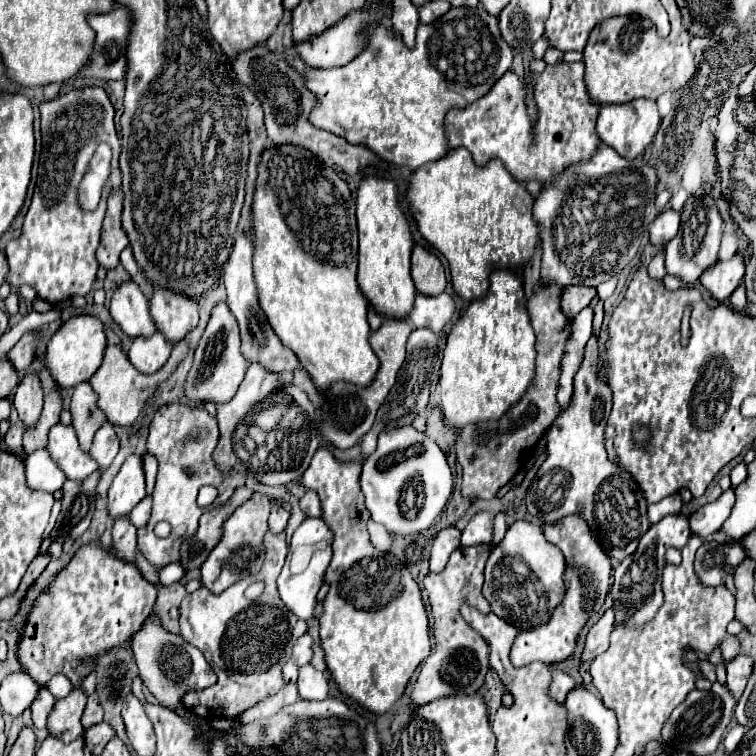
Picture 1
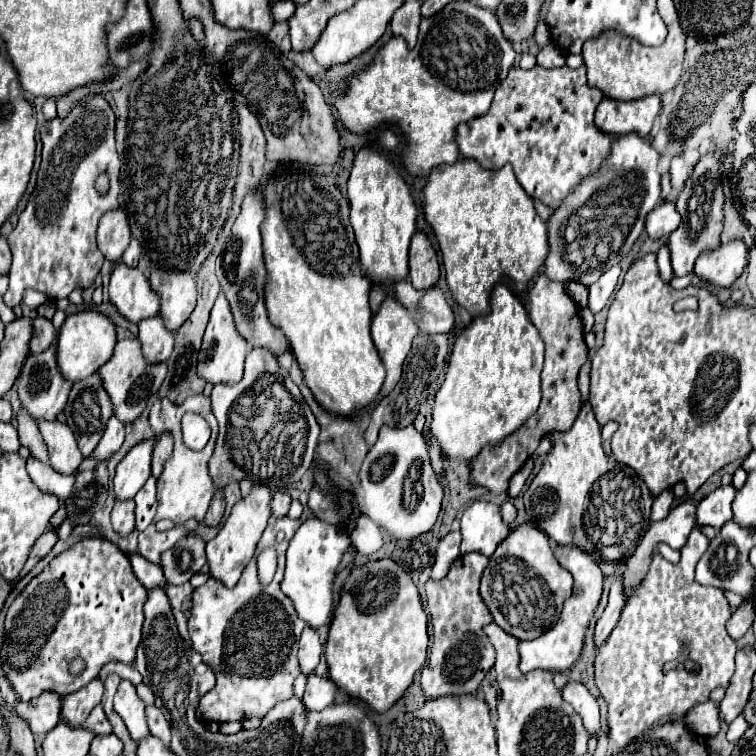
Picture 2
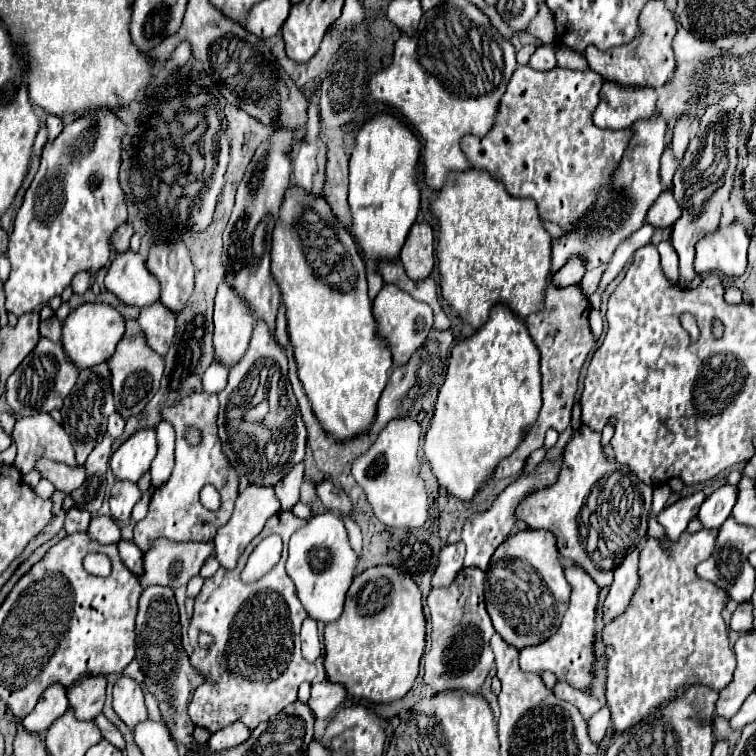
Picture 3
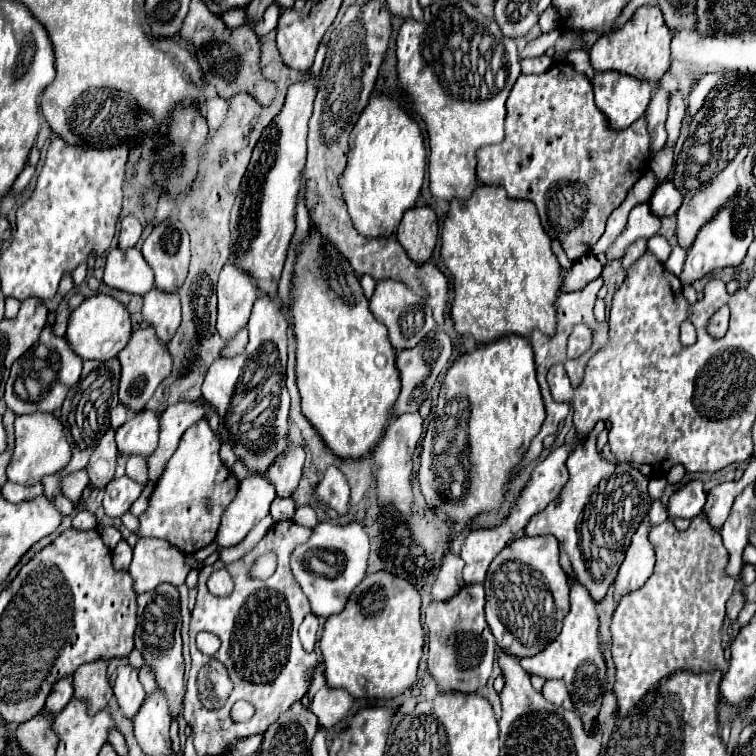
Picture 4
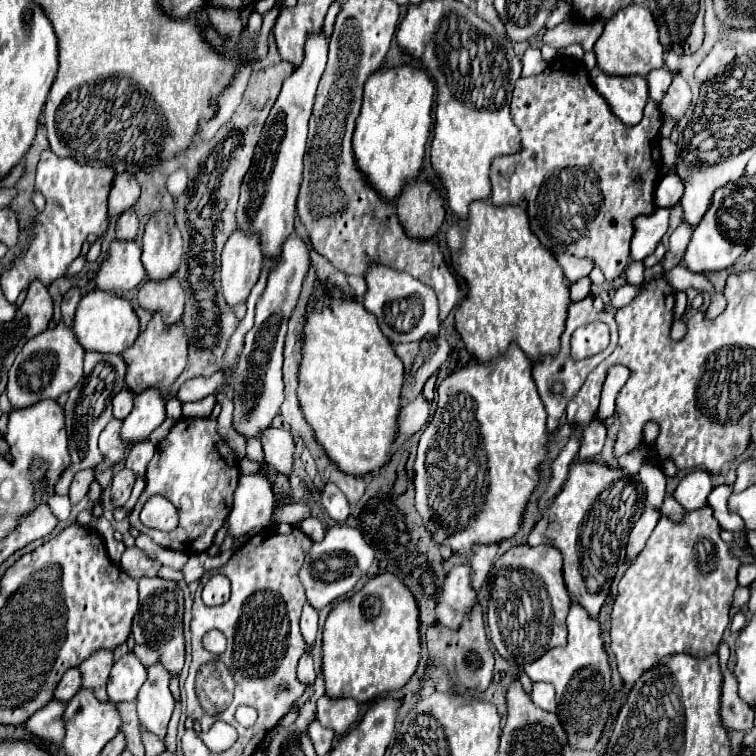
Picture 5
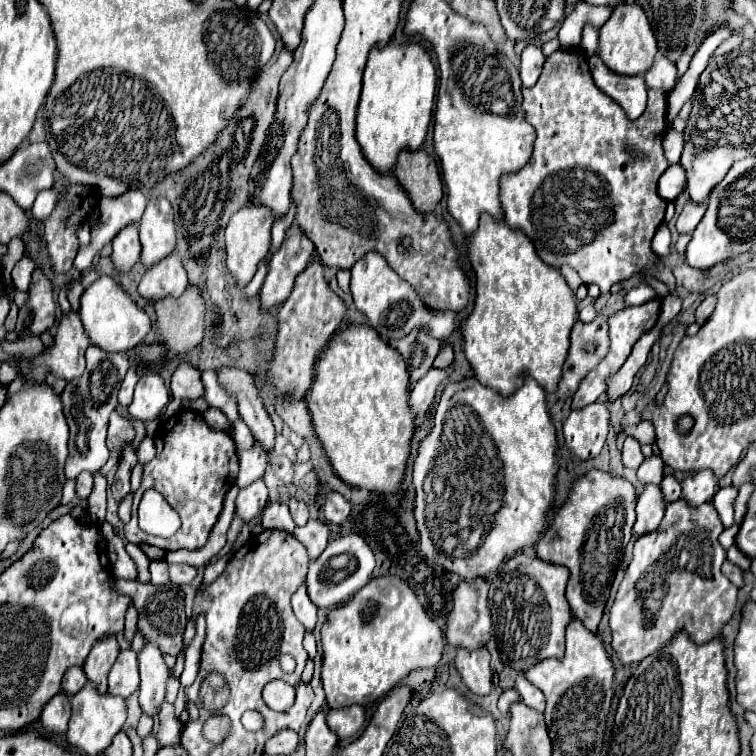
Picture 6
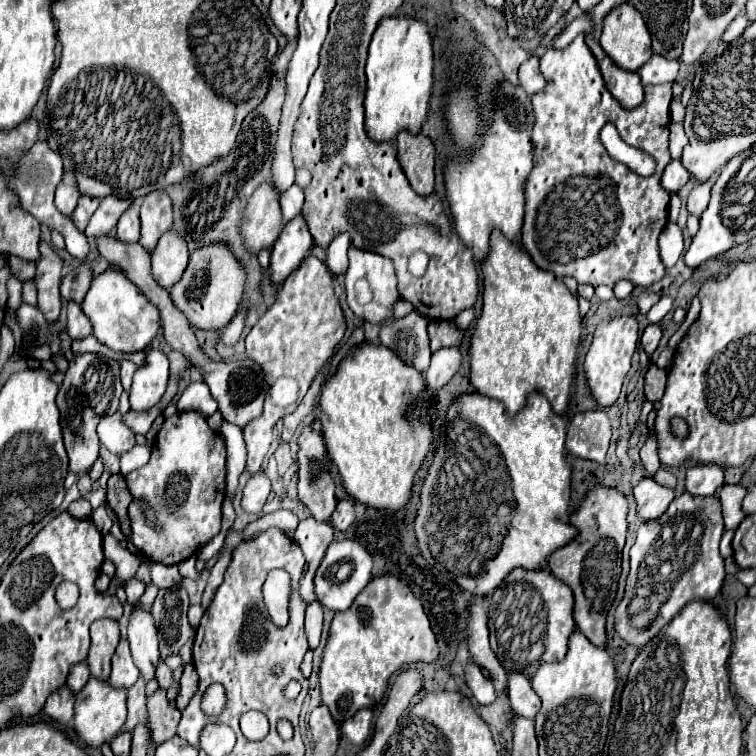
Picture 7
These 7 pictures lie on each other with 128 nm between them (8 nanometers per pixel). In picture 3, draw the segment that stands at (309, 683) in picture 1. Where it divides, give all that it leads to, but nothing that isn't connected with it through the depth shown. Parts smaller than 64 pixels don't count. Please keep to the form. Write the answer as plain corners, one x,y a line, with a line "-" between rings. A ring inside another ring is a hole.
324,680
320,684
312,684
308,706
316,718
330,718
344,698
346,698
344,686

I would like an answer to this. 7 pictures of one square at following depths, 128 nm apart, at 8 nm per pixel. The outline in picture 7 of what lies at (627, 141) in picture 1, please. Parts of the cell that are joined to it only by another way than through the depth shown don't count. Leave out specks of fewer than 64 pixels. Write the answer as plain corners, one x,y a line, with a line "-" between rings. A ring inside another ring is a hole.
590,34
586,36
586,44
588,44
590,52
594,54
594,58
598,60
598,66
602,70
602,78
606,82
608,92
622,104
622,108
626,108
626,110
638,108
640,102
644,100
644,86
640,82
640,76
634,74
634,72
622,70
620,66
616,66
604,54
604,50
598,44
598,40
594,40

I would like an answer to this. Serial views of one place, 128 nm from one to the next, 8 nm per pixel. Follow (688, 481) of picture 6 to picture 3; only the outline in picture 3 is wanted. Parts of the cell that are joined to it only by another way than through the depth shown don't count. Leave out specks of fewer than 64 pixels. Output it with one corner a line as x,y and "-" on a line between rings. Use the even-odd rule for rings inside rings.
696,492
696,494
692,494
692,496
686,496
686,498
682,498
682,500
678,500
678,502
672,504
672,506
664,508
664,512
660,512
660,516
658,516
656,520
664,526
668,538
670,538
672,542
678,540
680,534
686,530
688,522
690,522
692,518
696,518
698,508
700,508
700,504
704,502
704,498
706,498
704,492

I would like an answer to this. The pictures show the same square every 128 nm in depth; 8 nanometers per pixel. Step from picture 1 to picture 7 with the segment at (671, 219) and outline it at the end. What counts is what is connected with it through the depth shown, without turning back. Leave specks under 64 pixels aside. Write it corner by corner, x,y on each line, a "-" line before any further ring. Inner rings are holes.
672,160
662,175
662,188
670,194
676,194
690,178
690,172
682,166
680,160

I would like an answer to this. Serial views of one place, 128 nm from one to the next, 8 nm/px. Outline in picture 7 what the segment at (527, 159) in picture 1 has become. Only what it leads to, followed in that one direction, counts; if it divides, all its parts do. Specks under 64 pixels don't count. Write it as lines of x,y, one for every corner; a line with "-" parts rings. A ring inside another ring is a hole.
578,34
564,50
546,50
540,58
540,72
546,86
530,96
534,108
534,168
524,184
524,224
522,224
522,246
526,246
532,260
554,272
558,278
572,276
578,284
606,284
614,286
618,280
632,280
638,288
662,280
664,264
658,252
658,236
668,222
668,200
670,194
660,186
660,176
670,162
668,152
668,126
670,126
670,100
672,84
646,86
646,100
634,108
620,108
618,100
604,88
596,58
584,44
584,34
-
606,122
612,122
620,138
636,148
650,152
656,158
656,172
648,178
628,172
620,162
614,162
600,142
600,130

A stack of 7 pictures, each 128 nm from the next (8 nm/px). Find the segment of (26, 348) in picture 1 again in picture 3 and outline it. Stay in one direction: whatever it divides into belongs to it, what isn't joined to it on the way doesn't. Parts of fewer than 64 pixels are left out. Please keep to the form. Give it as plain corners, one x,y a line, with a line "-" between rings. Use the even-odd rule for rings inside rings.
52,316
50,320
44,320
40,324
40,336
52,340
52,342
60,342
62,336
62,322
58,322
56,316

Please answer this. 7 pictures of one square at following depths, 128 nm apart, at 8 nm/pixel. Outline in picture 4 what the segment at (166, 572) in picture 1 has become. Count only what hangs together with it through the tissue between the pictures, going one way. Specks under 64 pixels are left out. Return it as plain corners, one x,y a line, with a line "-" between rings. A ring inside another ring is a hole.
120,540
118,546
112,550
112,564
120,570
128,570
130,566
130,560
132,560
132,548
126,540

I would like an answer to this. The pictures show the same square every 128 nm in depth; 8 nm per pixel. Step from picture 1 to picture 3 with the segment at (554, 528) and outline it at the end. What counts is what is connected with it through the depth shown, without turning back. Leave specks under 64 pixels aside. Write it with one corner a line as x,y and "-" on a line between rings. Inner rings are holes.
570,564
564,568
566,580
572,586
570,602
568,602
568,612
562,618
562,624
554,636
548,640
528,646
520,650
520,668
524,672
554,672
560,682
568,682
580,690
588,690
592,682
592,664
594,664
594,618
596,618
596,604
598,604
598,584
590,578
590,574
576,566

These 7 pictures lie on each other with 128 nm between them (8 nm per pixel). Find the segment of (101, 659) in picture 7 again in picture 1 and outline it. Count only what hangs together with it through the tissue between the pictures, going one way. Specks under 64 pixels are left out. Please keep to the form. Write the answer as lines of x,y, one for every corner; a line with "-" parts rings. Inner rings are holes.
74,688
66,698
56,700
50,716
48,716
48,732
50,736
60,738
62,742
72,742
84,734
80,716
86,706
86,694

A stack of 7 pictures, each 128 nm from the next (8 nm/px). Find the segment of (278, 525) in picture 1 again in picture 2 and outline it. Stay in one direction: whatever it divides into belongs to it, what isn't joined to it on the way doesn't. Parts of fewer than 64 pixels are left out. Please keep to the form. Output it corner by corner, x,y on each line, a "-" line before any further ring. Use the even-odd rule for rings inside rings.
276,492
276,494
272,496
272,502
270,502
270,512
272,512
272,516
274,516
274,518
284,518
284,516
288,514
288,510
290,510
290,502
292,502
290,494

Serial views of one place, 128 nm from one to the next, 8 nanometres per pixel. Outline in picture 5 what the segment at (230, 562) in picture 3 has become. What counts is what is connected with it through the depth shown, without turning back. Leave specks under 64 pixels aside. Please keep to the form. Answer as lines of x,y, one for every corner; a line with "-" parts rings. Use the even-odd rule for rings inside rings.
262,474
240,476
234,506
228,516
228,534
234,538
244,536
254,526
270,520
274,508
274,494
270,482

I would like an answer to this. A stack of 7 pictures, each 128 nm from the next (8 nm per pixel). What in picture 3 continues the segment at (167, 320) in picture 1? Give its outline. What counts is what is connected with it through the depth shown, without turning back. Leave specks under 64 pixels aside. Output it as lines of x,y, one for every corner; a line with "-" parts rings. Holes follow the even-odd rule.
184,242
154,244
146,266
160,282
160,302
176,314
182,312
194,290
194,266

